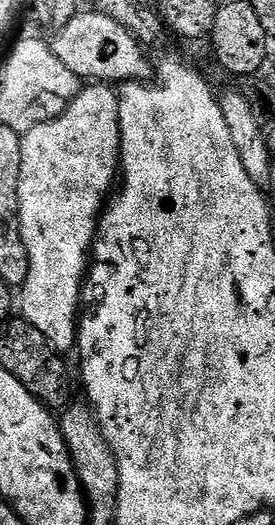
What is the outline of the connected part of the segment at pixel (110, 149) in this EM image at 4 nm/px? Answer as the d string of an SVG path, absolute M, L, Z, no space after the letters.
M102 81L84 86L65 114L29 129L21 138L21 177L17 185L17 201L21 237L29 253L29 277L23 282L23 300L20 303L18 300L17 307L23 310L22 318L33 325L33 329L39 330L45 341L49 341L49 345L60 353L67 353L77 343L77 316L81 311L89 256L105 204L121 171L119 150L122 144L119 96L114 86Z

